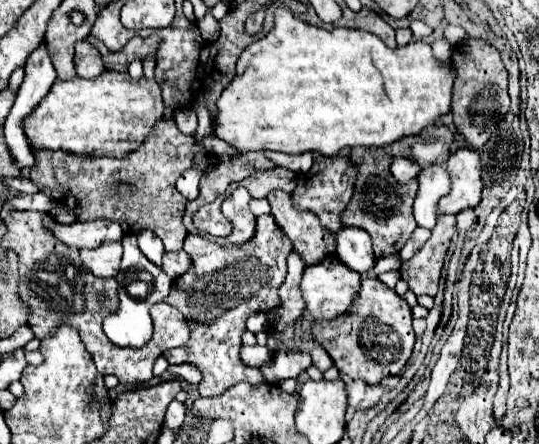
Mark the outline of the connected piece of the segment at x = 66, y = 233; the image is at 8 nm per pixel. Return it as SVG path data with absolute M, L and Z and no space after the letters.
M43 215L43 227L53 233L53 237L61 239L61 243L77 249L95 249L105 241L121 241L123 239L123 229L117 221L109 219L99 219L99 221L89 221L81 223L75 221L73 225L59 225L57 221L51 219L51 215Z

